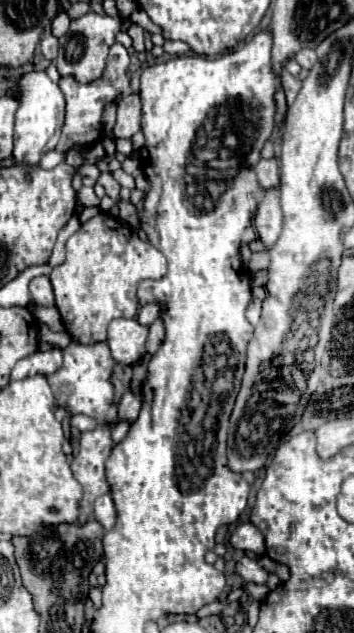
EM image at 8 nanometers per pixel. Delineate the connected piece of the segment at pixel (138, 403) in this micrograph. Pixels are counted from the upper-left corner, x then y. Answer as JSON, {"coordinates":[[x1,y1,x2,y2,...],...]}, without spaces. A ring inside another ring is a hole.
{"coordinates":[[129,389,123,399,121,399,121,409,119,409,119,415,121,419,125,421,135,421,139,411,143,407,143,395,141,395,141,389]]}

